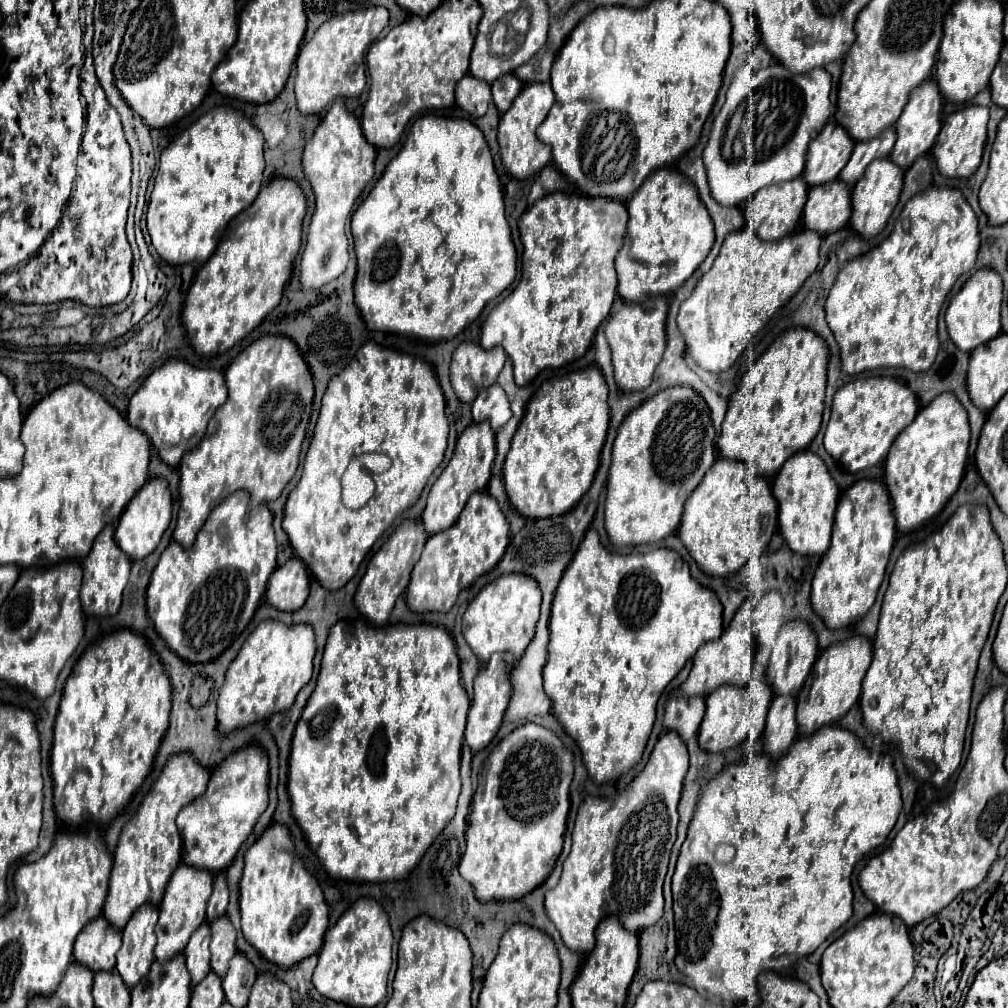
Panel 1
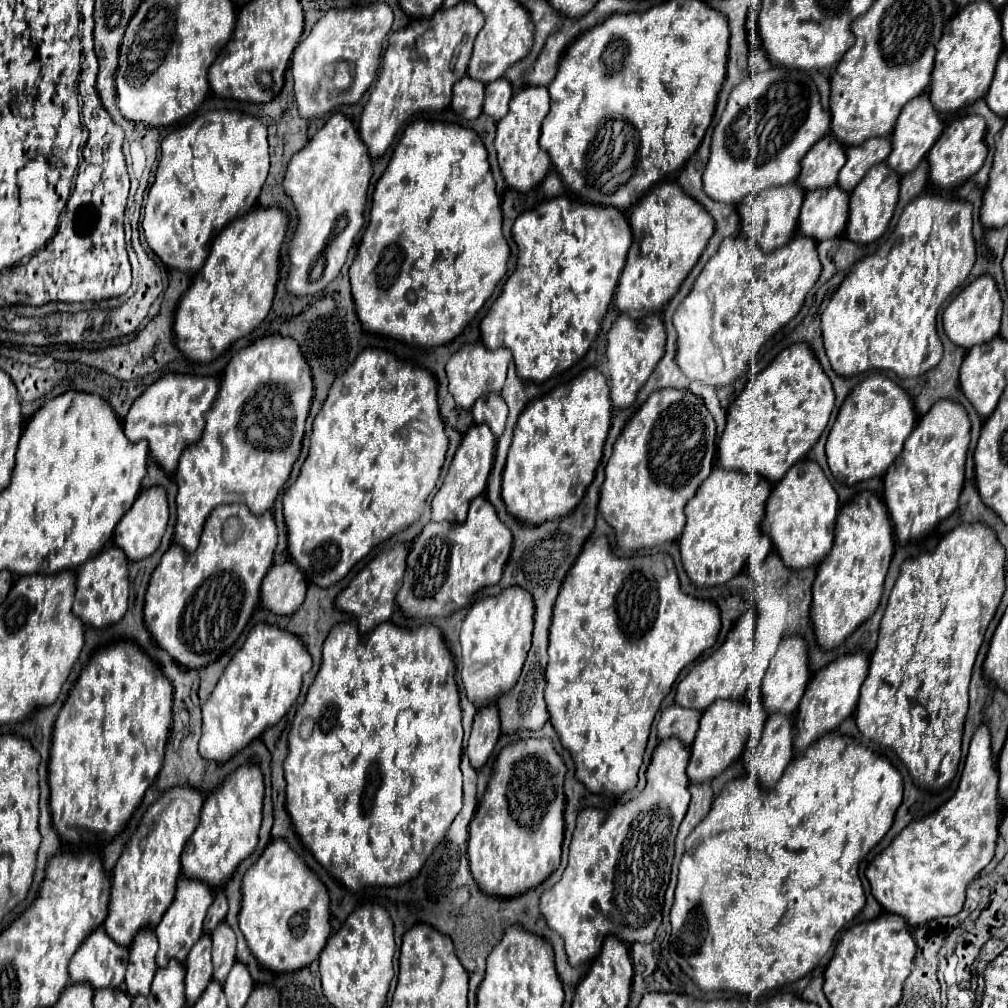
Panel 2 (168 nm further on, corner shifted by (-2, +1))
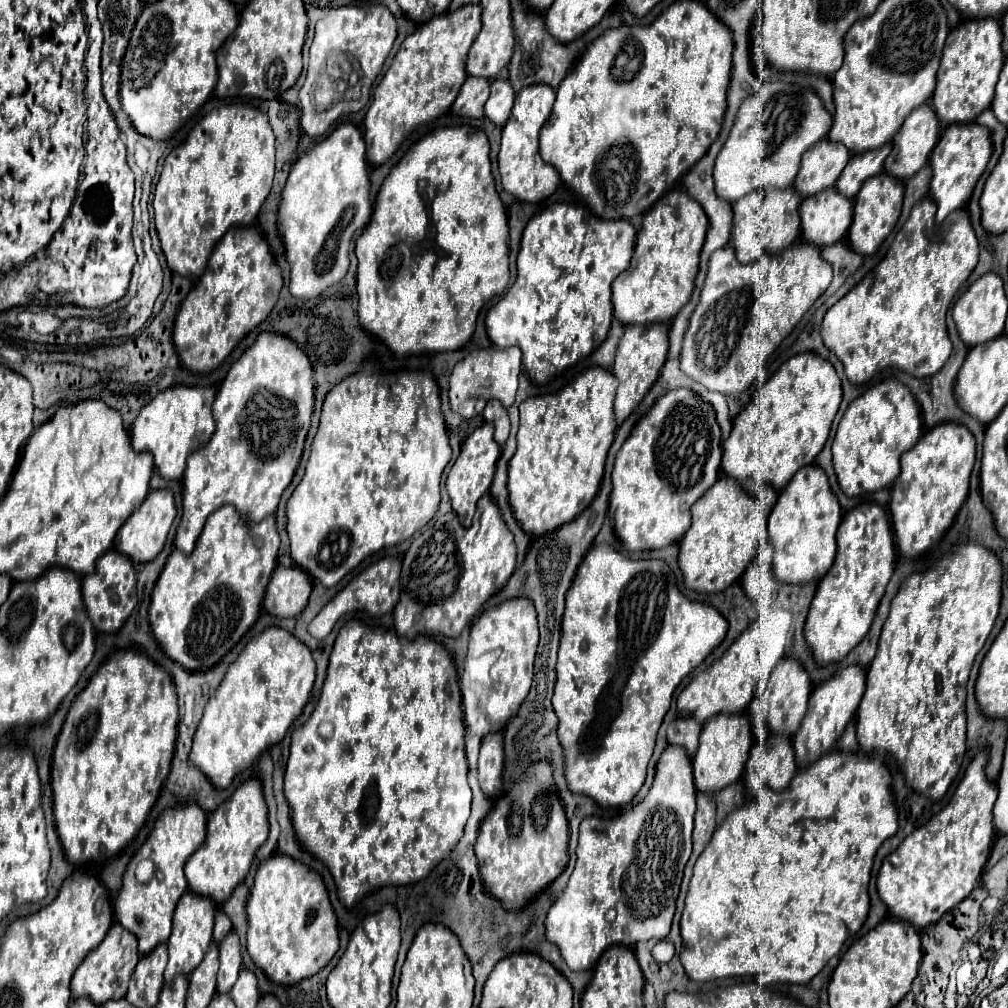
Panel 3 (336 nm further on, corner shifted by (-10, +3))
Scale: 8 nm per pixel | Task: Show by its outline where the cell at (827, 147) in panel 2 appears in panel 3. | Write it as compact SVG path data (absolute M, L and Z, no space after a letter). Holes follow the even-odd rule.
M827 137L805 151L801 169L795 177L795 189L803 195L815 195L817 191L835 187L841 171L849 161L849 149L841 143L833 143Z

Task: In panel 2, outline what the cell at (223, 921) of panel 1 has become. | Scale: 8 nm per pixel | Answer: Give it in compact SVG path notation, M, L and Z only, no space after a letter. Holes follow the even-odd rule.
M223 921L211 933L211 941L213 941L213 967L215 967L213 979L223 983L227 979L231 967L235 965L235 933Z

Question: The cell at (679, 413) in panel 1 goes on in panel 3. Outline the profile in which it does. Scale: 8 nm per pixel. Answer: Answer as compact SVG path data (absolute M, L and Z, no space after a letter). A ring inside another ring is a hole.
M675 389L665 393L649 413L635 425L617 453L613 469L613 491L609 497L609 517L617 537L627 551L649 551L677 543L691 525L691 505L717 481L721 463L721 429L715 411L697 393Z

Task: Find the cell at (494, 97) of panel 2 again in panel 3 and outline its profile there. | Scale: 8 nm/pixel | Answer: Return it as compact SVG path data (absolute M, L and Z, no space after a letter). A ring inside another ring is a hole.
M495 79L491 83L491 95L485 103L485 115L497 125L505 125L511 115L513 101L515 101L515 91L511 83L507 79Z

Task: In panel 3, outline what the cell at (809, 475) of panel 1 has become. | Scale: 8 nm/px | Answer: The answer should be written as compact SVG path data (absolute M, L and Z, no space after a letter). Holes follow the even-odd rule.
M807 465L781 491L769 515L769 543L773 541L773 573L783 583L807 583L821 579L835 561L835 533L843 511L829 485L827 473L817 465Z

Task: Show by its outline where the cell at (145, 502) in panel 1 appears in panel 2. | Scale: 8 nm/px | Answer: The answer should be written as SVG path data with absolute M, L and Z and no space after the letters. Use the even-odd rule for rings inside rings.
M163 487L145 489L145 491L141 491L141 495L133 503L133 507L125 513L125 517L121 517L121 521L117 523L115 533L113 533L113 543L129 557L129 561L145 559L157 551L161 537L165 533L167 521L169 521L169 505L167 505L165 489Z

